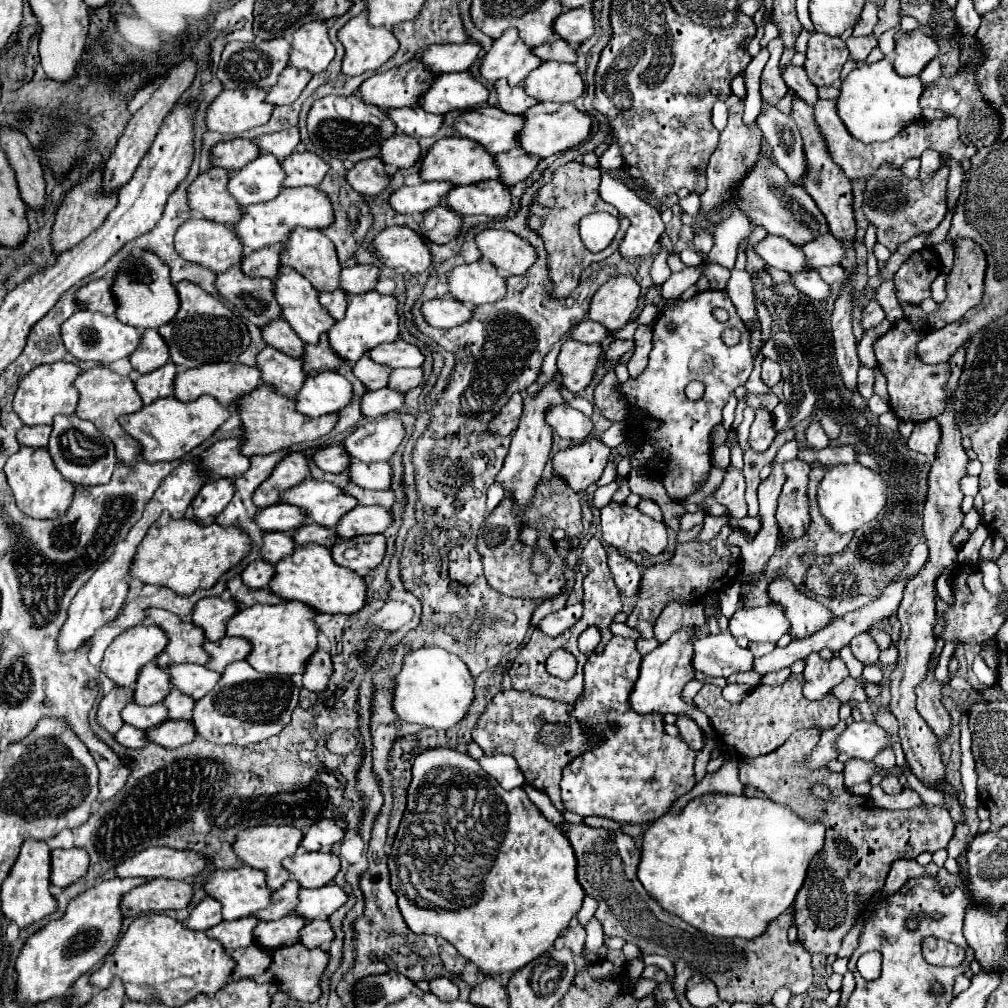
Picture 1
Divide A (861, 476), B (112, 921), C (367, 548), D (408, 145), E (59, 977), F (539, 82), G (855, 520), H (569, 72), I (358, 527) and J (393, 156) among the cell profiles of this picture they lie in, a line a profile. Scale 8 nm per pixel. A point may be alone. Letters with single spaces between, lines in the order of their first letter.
A G
B E
C
D J
F H
I

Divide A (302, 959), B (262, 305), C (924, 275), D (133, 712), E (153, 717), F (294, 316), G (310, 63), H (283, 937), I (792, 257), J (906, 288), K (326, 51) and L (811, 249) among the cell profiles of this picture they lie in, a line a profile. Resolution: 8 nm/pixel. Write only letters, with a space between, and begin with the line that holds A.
A
B
C J
D E
F
G K
H
I
L

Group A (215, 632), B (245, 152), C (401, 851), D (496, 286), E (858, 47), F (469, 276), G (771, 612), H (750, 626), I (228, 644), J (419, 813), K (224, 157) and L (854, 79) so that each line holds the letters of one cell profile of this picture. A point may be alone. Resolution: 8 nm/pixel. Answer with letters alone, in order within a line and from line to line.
A
B K
C J
D F
E
G H
I
L

